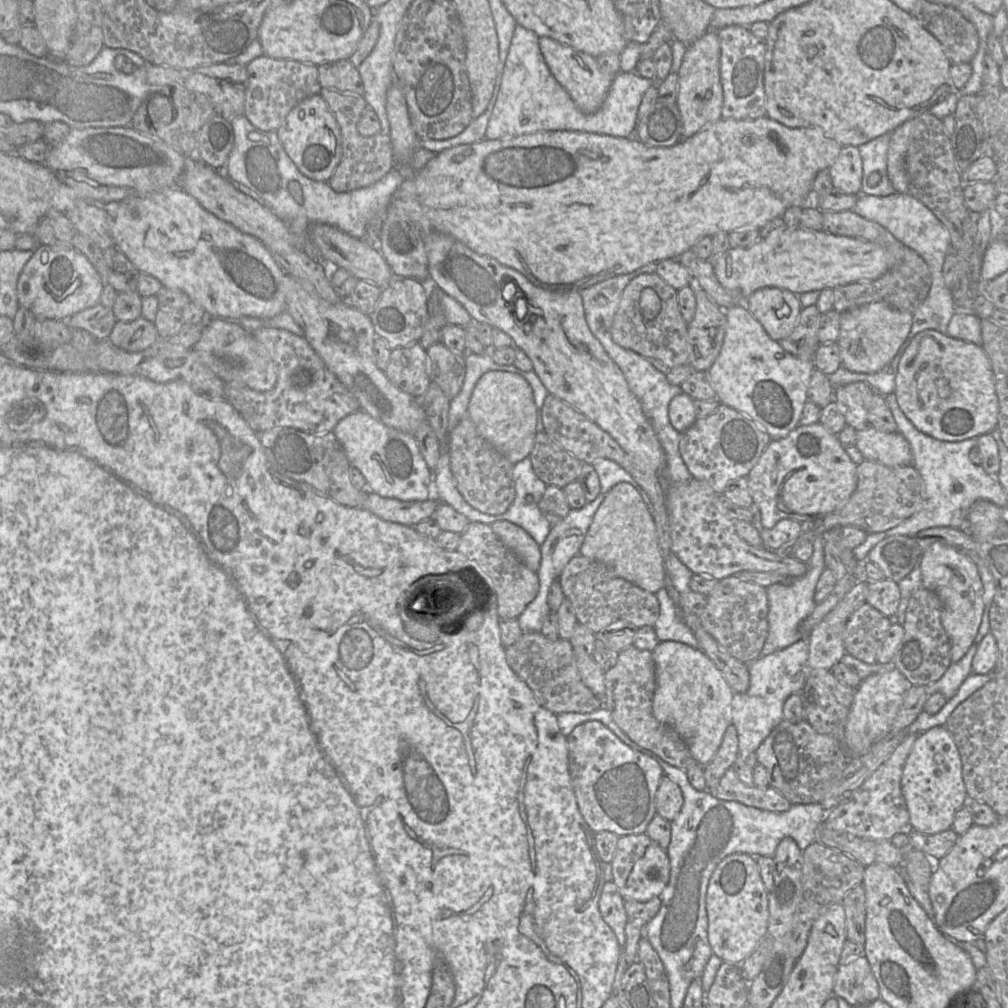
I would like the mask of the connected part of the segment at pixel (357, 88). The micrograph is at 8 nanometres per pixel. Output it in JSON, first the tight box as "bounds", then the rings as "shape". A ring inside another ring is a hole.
{"bounds":[317,60,364,96],"shape":[[[349,60],[327,62],[318,65],[317,68],[318,81],[322,88],[363,96],[364,87],[361,77]]]}

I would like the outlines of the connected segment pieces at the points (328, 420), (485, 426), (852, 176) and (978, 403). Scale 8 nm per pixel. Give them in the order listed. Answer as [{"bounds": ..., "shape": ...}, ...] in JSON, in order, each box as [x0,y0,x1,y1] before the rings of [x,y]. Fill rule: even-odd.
[{"bounds":[225,327,360,434],"shape":[[[262,327],[252,332],[254,338],[268,351],[278,370],[276,385],[269,391],[259,392],[243,385],[225,383],[227,400],[257,434],[274,428],[294,428],[303,432],[320,434],[333,431],[337,423],[360,409],[355,395],[328,369],[305,337],[282,329]]]},{"bounds":[468,371,537,464],"shape":[[[507,371],[484,373],[473,389],[468,415],[478,434],[509,462],[515,464],[529,457],[537,433],[537,408],[533,390],[525,378]]]},{"bounds":[828,147,863,195],"shape":[[[842,147],[828,170],[835,189],[849,195],[862,194],[863,161],[858,147]]]},{"bounds":[894,330,998,440],"shape":[[[924,330],[914,336],[902,355],[895,384],[894,393],[905,416],[918,430],[938,440],[978,438],[998,425],[995,376],[979,344]]]}]

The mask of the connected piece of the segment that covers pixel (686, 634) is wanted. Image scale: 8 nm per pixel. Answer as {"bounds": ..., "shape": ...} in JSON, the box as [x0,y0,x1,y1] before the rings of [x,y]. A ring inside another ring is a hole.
{"bounds":[653,588,699,648],"shape":[[[661,588],[655,595],[660,604],[660,614],[653,628],[659,641],[676,641],[699,648],[697,639],[683,621],[680,608],[674,603],[668,588]]]}

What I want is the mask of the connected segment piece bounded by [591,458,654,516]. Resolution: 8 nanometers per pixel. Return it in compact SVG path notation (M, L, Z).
M606 458L595 459L591 465L599 477L601 487L600 493L608 493L608 491L616 484L627 482L638 491L653 516L654 508L648 494L624 468L616 462Z

